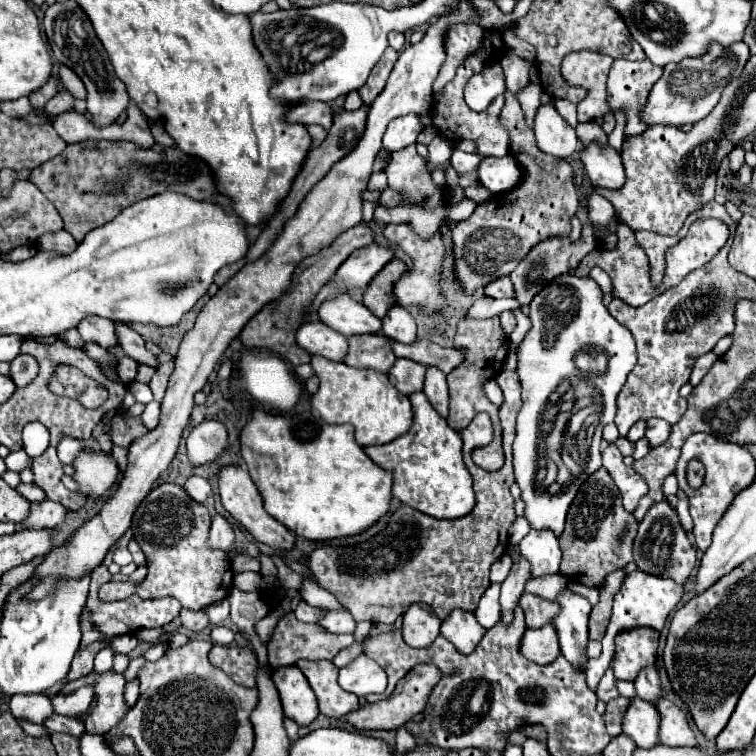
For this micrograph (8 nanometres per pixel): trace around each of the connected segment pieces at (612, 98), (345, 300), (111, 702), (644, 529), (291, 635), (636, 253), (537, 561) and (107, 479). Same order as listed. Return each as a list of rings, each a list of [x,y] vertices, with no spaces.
[[[616,59],[608,75],[608,103],[612,111],[624,109],[628,113],[626,135],[638,135],[646,131],[646,125],[640,123],[640,111],[648,99],[652,85],[660,79],[662,67],[644,61],[626,61]]]
[[[350,293],[326,299],[320,305],[318,315],[328,327],[340,331],[346,337],[360,333],[378,333],[382,329],[380,319],[374,317],[360,301],[350,297]]]
[[[114,671],[106,673],[90,673],[86,677],[68,681],[60,693],[72,693],[82,685],[94,685],[98,695],[98,705],[94,713],[88,717],[88,733],[108,733],[112,727],[120,725],[120,719],[128,713],[128,705],[124,701],[124,677]]]
[[[666,499],[660,503],[654,503],[654,507],[650,507],[646,517],[640,521],[640,527],[634,539],[634,563],[638,565],[638,569],[650,575],[670,577],[680,585],[688,579],[688,575],[696,567],[696,549],[688,541],[676,511],[668,505]]]
[[[290,613],[290,615],[284,615],[278,621],[278,627],[274,627],[274,635],[270,637],[270,643],[268,643],[268,663],[272,665],[272,669],[276,669],[276,667],[282,667],[282,665],[296,663],[298,659],[312,659],[312,661],[334,659],[334,655],[340,649],[346,648],[352,643],[354,643],[353,635],[330,633],[322,625],[302,623],[302,621],[296,619],[294,613]]]
[[[618,225],[618,247],[614,251],[608,251],[604,247],[596,247],[594,251],[590,251],[590,255],[586,255],[580,265],[576,267],[576,275],[578,277],[588,277],[588,271],[592,267],[602,267],[610,279],[612,279],[612,293],[614,297],[622,299],[624,303],[632,305],[632,307],[638,307],[638,305],[644,305],[646,301],[650,301],[654,295],[658,295],[658,291],[652,287],[650,283],[650,277],[648,277],[648,257],[644,253],[644,249],[638,245],[636,237],[634,237],[634,231],[630,231],[626,225]]]
[[[530,531],[520,541],[520,551],[530,561],[534,577],[558,573],[562,553],[558,547],[558,539],[552,531]]]
[[[94,449],[84,451],[76,459],[74,469],[76,469],[74,479],[80,485],[78,493],[86,495],[88,499],[106,495],[108,489],[116,483],[118,475],[118,463],[112,457],[96,453]]]

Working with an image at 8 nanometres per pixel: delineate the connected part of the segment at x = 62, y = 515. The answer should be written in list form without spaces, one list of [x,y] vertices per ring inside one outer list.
[[[44,499],[40,503],[32,503],[30,517],[22,523],[26,529],[40,529],[40,527],[56,527],[66,519],[68,509],[60,503]]]

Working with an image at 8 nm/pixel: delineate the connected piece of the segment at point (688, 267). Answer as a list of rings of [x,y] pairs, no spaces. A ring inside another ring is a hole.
[[[698,219],[692,223],[688,237],[666,253],[666,275],[662,291],[680,283],[690,271],[706,265],[726,243],[728,227],[718,219]]]

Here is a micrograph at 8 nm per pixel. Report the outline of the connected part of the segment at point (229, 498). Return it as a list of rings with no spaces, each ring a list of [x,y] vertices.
[[[226,465],[220,469],[218,473],[218,489],[220,489],[220,499],[222,499],[222,505],[224,509],[238,521],[242,523],[258,541],[266,543],[266,545],[272,545],[276,549],[288,549],[292,547],[294,543],[294,535],[290,529],[286,529],[282,523],[278,523],[272,515],[266,513],[264,505],[262,505],[262,497],[250,477],[248,471],[244,471],[242,467],[238,465]]]

